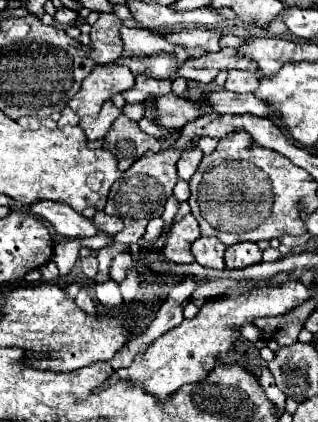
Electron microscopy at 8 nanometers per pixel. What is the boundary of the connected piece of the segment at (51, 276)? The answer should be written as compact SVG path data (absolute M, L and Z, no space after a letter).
M50 260L48 264L44 264L44 266L40 268L40 274L42 274L40 282L54 282L54 280L58 278L58 268L56 268L56 264Z

